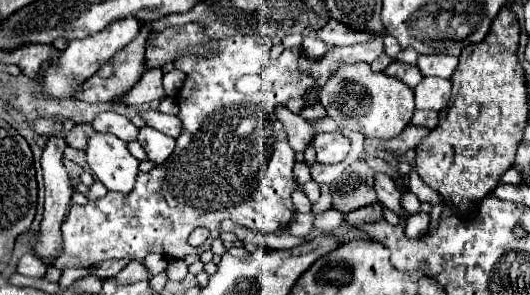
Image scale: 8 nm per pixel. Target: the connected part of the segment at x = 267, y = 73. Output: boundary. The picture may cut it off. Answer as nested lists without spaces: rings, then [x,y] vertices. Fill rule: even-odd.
[[[233,35],[207,39],[207,43],[211,43],[211,51],[205,55],[191,53],[175,61],[175,67],[187,75],[177,99],[177,117],[183,121],[183,133],[177,137],[175,151],[167,161],[155,165],[151,171],[139,173],[131,195],[115,195],[109,191],[103,199],[89,201],[87,205],[71,205],[63,221],[63,249],[55,257],[57,269],[91,267],[105,259],[129,257],[133,261],[143,261],[149,253],[173,259],[183,259],[191,253],[199,255],[209,247],[191,247],[187,243],[189,233],[197,227],[207,227],[211,231],[211,239],[215,239],[219,237],[219,223],[223,219],[233,219],[237,225],[249,227],[261,235],[287,227],[295,215],[295,207],[291,203],[291,191],[295,187],[295,151],[287,141],[281,121],[275,119],[273,123],[267,123],[267,115],[271,115],[277,105],[285,105],[293,95],[305,95],[309,89],[321,89],[341,63],[371,63],[383,55],[381,37],[363,45],[333,49],[321,59],[309,59],[301,49],[285,49],[279,59],[271,59],[269,39],[259,35]]]

